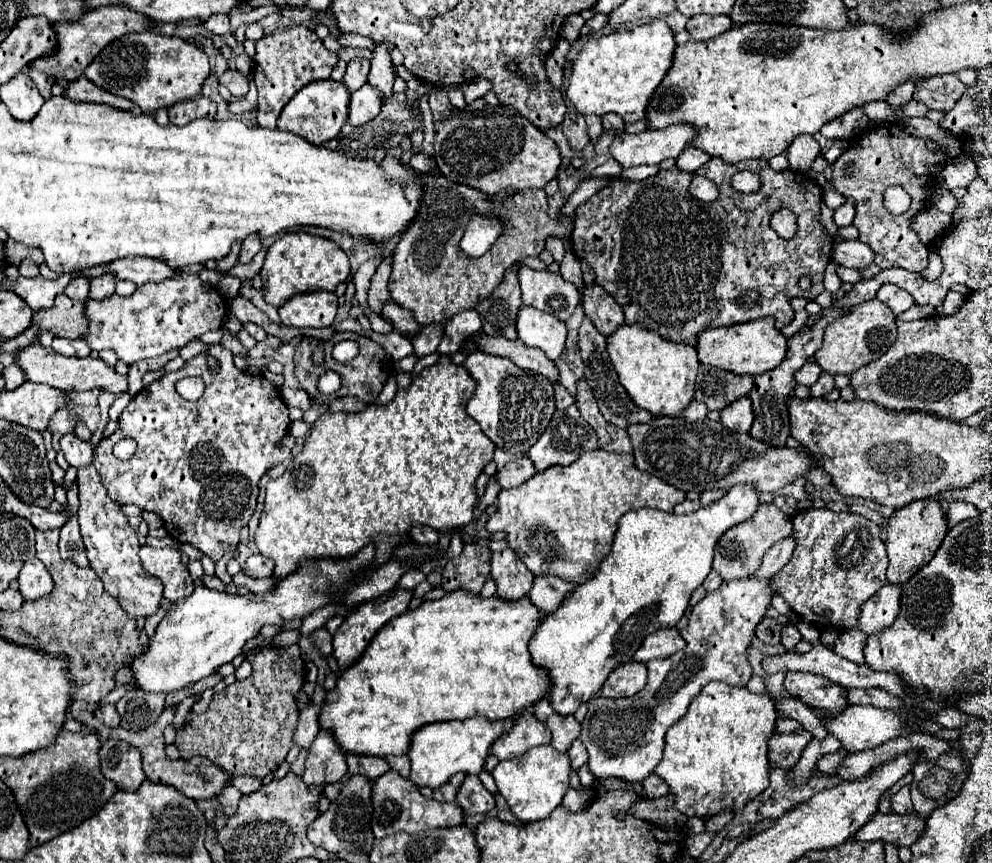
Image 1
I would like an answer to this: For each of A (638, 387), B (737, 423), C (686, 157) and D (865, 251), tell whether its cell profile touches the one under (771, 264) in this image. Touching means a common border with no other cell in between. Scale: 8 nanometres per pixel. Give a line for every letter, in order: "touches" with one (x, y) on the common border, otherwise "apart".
A: touches (659, 334)
B: apart
C: touches (704, 164)
D: touches (832, 249)

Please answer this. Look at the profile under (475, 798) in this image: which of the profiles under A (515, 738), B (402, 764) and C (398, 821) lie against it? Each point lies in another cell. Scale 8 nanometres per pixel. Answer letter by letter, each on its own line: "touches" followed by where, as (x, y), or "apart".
A: apart
B: apart
C: touches (460, 807)

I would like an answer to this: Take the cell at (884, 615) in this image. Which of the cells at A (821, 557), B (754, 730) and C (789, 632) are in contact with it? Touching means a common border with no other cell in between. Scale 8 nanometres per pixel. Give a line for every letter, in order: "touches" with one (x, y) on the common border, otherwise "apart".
A: touches (866, 600)
B: apart
C: apart

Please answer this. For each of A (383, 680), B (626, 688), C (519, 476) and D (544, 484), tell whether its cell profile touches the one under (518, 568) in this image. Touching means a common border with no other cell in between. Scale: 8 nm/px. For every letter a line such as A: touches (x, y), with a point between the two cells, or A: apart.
A: touches (510, 600)
B: apart
C: apart
D: touches (521, 561)

